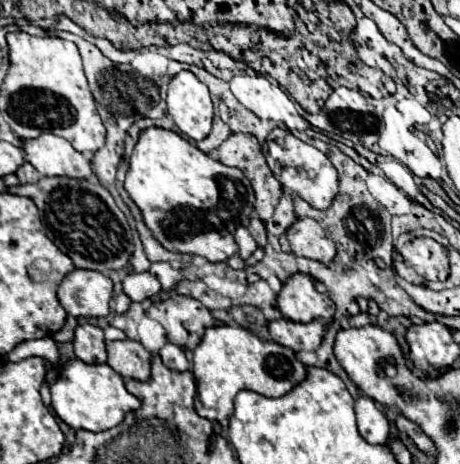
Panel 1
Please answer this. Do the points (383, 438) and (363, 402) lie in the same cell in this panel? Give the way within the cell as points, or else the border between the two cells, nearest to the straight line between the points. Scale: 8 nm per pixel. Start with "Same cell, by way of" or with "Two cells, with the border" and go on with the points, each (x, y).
Same cell, by way of (378, 420)

